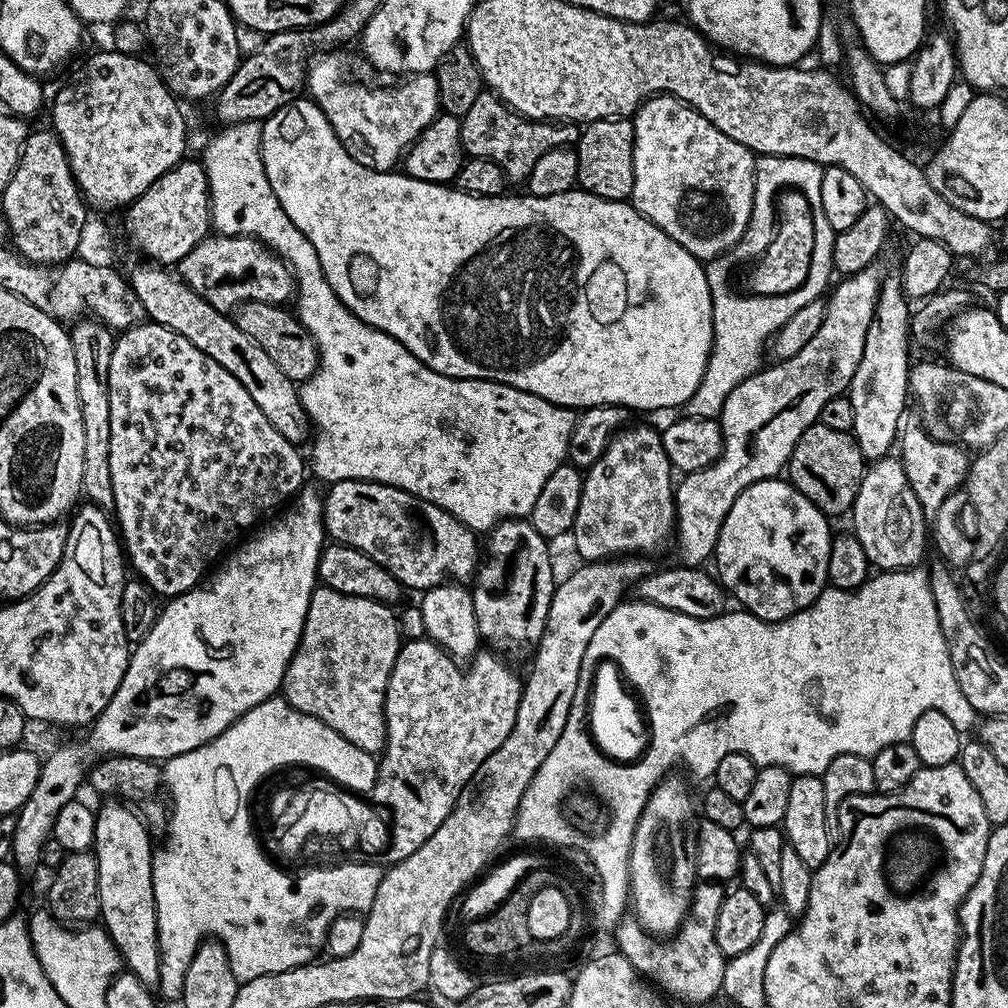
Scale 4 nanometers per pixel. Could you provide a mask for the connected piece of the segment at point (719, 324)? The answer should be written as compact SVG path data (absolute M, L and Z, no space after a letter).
M762 156L757 159L750 222L742 238L732 248L735 252L760 252L760 248L768 244L768 224L772 224L772 204L768 204L768 196L772 196L772 192L776 192L780 184L796 184L796 188L804 188L804 192L812 196L812 216L816 216L816 264L812 264L812 276L808 276L808 284L804 284L800 292L792 292L792 296L780 296L780 300L728 300L728 296L732 296L732 292L728 292L728 268L732 268L732 255L723 252L721 256L715 256L707 261L704 273L712 295L712 353L698 390L694 390L694 394L688 399L687 415L697 418L719 417L730 390L734 390L734 386L744 381L744 374L750 374L750 370L753 370L746 362L750 356L754 332L776 333L783 324L790 322L790 318L794 318L796 311L806 306L806 302L814 302L825 295L829 287L828 275L833 275L834 272L832 267L834 233L830 222L826 222L826 214L822 214L823 173L824 168L815 164L813 160L793 156Z

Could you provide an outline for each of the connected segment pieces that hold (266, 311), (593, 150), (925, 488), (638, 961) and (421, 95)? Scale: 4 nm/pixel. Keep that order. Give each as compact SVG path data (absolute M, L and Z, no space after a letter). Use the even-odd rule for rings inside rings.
M246 302L234 309L234 319L238 330L254 338L254 342L258 342L262 350L266 350L266 355L278 365L282 374L286 374L286 378L303 382L314 375L320 364L320 351L306 326L302 326L302 322L296 317L295 311L278 304Z
M613 118L610 120L593 120L583 125L580 138L574 145L578 154L577 185L583 191L607 200L627 201L632 195L634 186L634 130L632 120L628 118Z
M905 423L898 433L898 452L899 448L898 459L906 470L910 490L914 490L914 498L918 498L926 514L935 514L938 506L942 506L942 502L946 502L952 492L961 491L965 487L970 456L961 445L935 440L928 435L928 429L923 423Z
M720 898L693 899L680 928L667 938L657 938L645 932L640 921L635 918L621 919L614 929L615 947L635 966L641 977L651 981L661 993L689 1000L692 1004L704 1004L718 996L723 986L726 957L722 954L716 937L718 910L722 910Z
M320 54L311 61L306 77L306 92L320 107L322 114L326 114L330 126L334 126L334 134L338 134L342 146L346 146L355 160L362 162L362 166L367 168L390 172L401 163L402 157L420 137L422 130L426 130L426 126L430 126L430 122L434 122L434 118L442 112L438 82L432 72L417 72L405 80L408 81L397 88L371 88L356 80L343 80L340 77L340 60L336 54Z

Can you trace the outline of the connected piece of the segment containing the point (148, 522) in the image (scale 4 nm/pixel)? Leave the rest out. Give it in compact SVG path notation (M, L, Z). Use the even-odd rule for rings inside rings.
M141 322L133 324L132 327L123 329L115 337L116 345L110 354L110 478L114 482L114 520L118 525L118 536L122 541L123 551L126 553L127 563L130 565L137 577L143 580L157 597L171 598L188 592L191 588L201 583L200 575L209 571L208 563L237 539L239 532L247 533L253 527L252 523L259 518L263 512L271 508L279 509L284 499L295 497L305 483L304 468L306 472L306 460L300 457L301 449L291 444L258 410L258 402L246 394L246 386L230 374L230 370L222 370L214 358L202 354L194 342L186 342L182 334L170 330L161 324Z

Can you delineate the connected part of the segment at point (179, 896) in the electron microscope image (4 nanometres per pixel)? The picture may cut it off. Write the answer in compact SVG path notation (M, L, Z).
M273 698L254 706L254 710L246 710L242 718L222 730L222 734L209 744L163 761L162 784L170 801L168 841L164 844L164 852L157 851L152 858L160 943L158 992L161 997L176 1000L185 995L183 980L187 967L200 944L209 938L218 940L224 947L236 979L243 982L262 978L262 974L313 963L325 951L331 923L341 913L364 914L372 907L382 875L379 863L373 862L369 868L308 872L308 876L300 876L300 880L288 880L288 876L272 872L272 868L264 864L264 856L256 852L256 844L252 844L252 836L248 836L248 820L244 820L244 796L248 796L248 788L252 788L252 780L256 780L260 772L272 768L272 764L284 764L284 760L308 760L308 764L320 764L320 768L328 768L332 776L340 776L346 784L353 784L356 794L371 793L376 781L378 760L373 753L354 746L354 742L346 742L346 738L330 730L326 722L294 710L283 698Z

